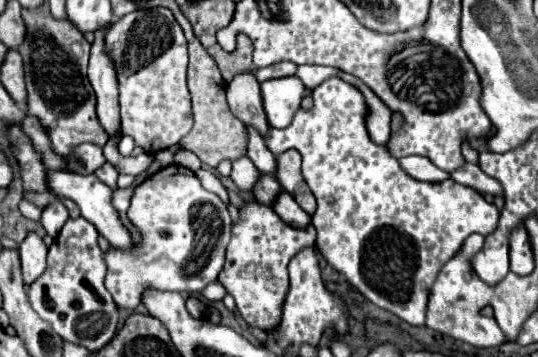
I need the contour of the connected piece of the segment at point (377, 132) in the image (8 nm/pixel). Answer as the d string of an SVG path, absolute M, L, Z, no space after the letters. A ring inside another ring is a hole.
M341 72L339 78L345 80L345 82L349 82L349 84L353 84L353 86L357 86L357 90L363 94L365 104L367 104L365 126L367 126L367 132L369 132L371 140L379 145L387 143L391 133L391 110L381 100L377 100L377 96L373 96L373 92L369 92L367 84L363 84L361 80L357 80L355 76L349 76L349 74Z

